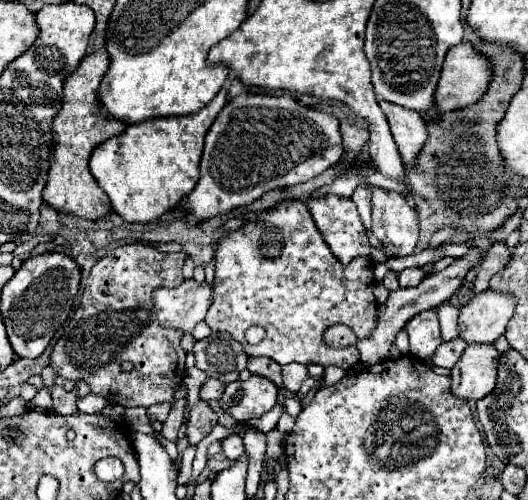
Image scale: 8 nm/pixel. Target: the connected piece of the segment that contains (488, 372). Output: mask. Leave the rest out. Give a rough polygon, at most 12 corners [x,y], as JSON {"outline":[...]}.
{"outline":[[469,344],[451,370],[453,394],[481,400],[497,380],[493,344]]}

